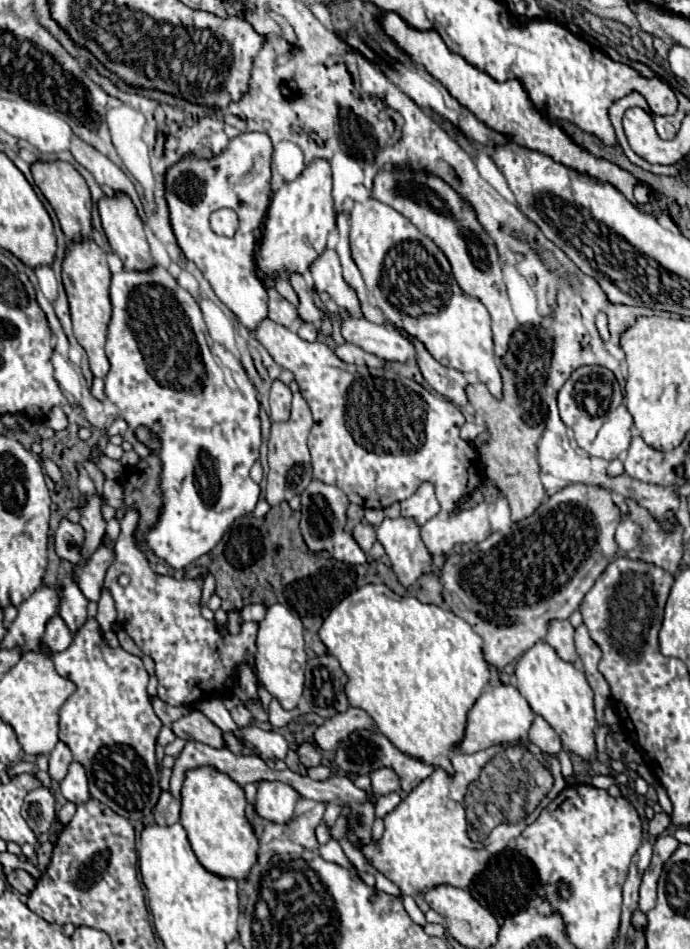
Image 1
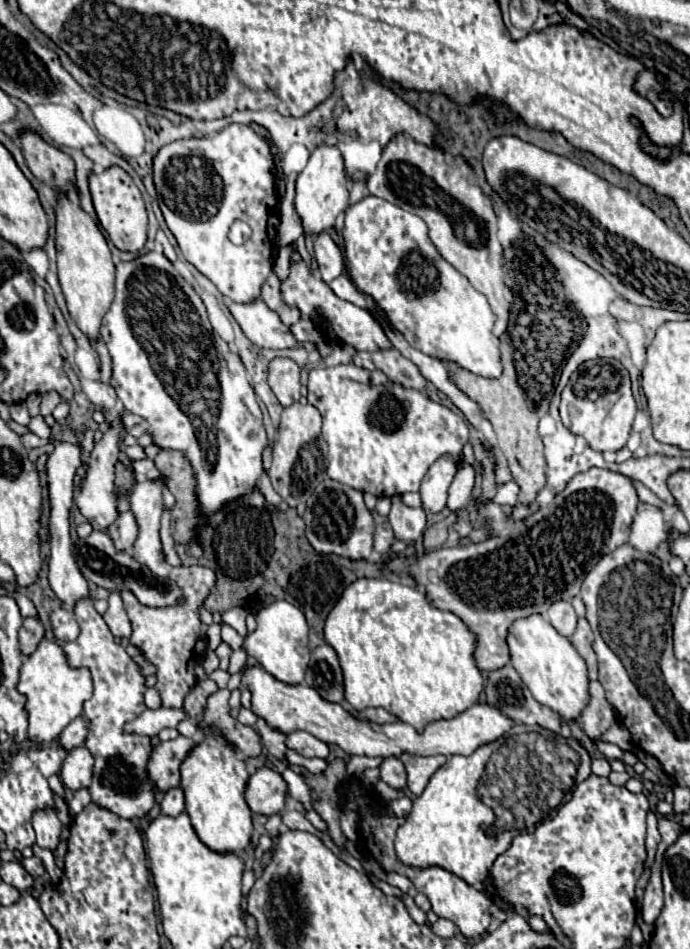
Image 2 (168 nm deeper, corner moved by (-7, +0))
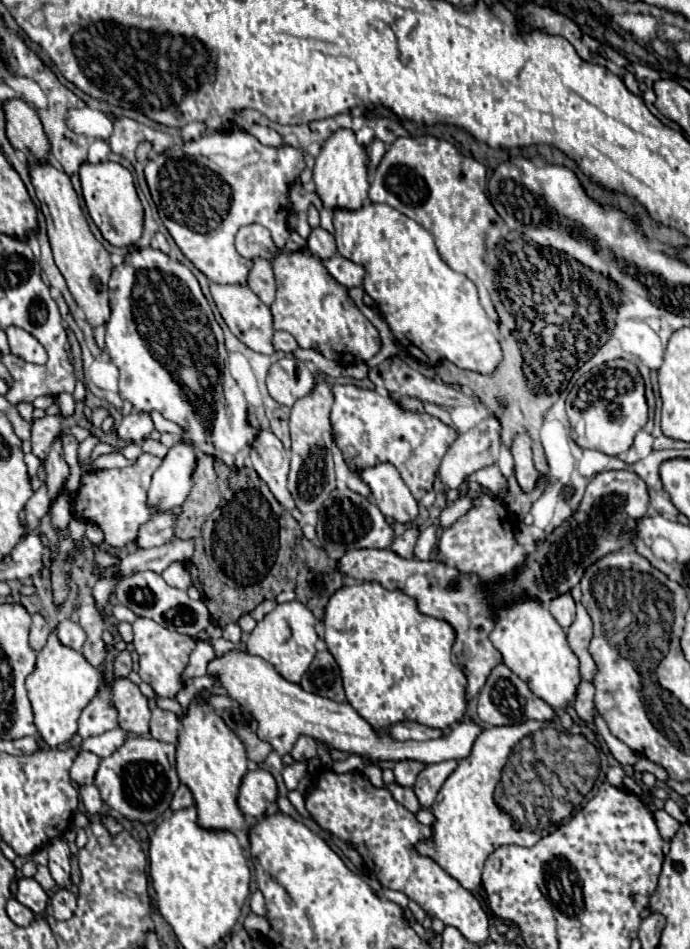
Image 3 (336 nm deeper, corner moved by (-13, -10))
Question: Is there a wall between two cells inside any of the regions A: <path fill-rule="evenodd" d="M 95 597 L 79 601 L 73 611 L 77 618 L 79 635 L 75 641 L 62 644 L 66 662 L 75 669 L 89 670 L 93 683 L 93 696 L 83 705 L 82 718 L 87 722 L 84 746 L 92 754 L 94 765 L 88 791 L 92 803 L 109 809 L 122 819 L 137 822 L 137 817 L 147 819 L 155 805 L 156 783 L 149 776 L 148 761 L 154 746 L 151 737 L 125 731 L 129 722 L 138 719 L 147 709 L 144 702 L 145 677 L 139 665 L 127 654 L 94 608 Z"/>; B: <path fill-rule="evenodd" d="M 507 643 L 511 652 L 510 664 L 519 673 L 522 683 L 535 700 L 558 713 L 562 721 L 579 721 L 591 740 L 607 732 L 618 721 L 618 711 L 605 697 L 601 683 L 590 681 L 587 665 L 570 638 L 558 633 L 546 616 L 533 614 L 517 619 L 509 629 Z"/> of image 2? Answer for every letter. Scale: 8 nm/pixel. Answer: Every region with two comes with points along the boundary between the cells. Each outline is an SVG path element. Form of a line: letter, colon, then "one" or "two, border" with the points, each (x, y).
A: one
B: two, border (590, 681), (588, 683), (589, 699), (579, 720)

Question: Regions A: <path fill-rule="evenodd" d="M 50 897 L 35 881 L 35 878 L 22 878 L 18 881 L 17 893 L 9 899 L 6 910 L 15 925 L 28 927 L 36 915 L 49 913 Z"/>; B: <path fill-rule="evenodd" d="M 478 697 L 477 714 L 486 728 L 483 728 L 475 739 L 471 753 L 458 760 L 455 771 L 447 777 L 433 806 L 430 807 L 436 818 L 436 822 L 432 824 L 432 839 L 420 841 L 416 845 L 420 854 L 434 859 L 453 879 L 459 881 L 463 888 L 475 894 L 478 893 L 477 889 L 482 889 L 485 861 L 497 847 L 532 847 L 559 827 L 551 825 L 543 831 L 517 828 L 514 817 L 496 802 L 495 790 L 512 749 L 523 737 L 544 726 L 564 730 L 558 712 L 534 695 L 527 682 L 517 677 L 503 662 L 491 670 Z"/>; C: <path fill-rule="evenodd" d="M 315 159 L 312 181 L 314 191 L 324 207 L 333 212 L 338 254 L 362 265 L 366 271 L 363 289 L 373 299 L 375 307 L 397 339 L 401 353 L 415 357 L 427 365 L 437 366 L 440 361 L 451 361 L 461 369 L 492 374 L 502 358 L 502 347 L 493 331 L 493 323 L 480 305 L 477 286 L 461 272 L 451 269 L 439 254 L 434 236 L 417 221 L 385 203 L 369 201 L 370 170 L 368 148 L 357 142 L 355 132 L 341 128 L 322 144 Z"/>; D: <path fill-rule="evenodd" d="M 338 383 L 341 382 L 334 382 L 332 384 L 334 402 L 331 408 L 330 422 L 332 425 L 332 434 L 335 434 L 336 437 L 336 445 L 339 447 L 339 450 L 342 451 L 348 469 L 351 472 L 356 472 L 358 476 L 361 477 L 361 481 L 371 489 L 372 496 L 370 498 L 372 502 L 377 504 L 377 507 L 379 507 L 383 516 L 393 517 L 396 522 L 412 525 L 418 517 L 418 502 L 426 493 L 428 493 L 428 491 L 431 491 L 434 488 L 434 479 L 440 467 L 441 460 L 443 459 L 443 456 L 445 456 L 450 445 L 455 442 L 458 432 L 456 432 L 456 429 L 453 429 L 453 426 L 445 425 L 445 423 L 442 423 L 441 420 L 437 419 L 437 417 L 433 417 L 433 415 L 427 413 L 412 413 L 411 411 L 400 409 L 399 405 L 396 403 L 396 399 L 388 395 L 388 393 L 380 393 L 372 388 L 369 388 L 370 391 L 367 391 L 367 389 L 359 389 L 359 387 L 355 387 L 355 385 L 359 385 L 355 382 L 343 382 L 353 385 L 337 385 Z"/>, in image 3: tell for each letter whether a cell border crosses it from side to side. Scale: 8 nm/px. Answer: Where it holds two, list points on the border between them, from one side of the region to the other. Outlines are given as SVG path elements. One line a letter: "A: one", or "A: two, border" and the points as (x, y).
A: two, border (13, 898), (24, 904), (34, 914)
B: two, border (558, 714), (548, 720), (528, 719), (517, 724), (486, 726)
C: two, border (368, 201), (356, 209), (337, 207), (332, 210)
D: two, border (356, 472), (367, 465), (389, 461), (397, 469), (417, 502)

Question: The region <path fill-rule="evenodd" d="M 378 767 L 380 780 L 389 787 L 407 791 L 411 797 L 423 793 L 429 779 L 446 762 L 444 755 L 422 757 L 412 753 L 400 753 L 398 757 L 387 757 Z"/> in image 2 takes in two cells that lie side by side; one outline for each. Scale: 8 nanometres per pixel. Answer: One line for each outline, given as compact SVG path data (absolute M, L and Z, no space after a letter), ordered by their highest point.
M407 752L400 753L398 759L405 766L408 775L407 793L411 797L421 795L435 771L446 762L444 755L422 757Z
M387 757L382 761L381 766L378 767L381 772L380 780L387 783L389 787L393 787L393 789L407 791L408 775L405 766L398 757Z

